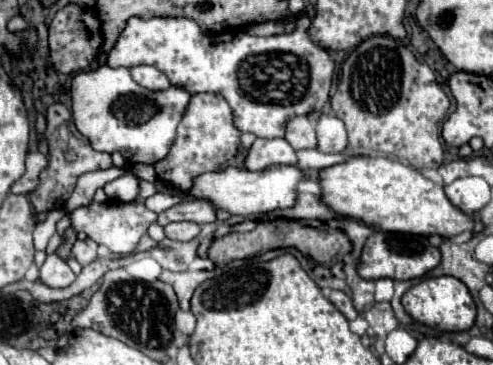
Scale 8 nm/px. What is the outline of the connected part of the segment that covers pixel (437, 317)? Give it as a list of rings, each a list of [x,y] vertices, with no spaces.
[[[427,277],[421,279],[417,285],[413,285],[405,295],[403,295],[403,307],[405,311],[415,319],[421,321],[433,329],[441,331],[467,331],[475,323],[477,315],[477,305],[465,287],[455,277]]]

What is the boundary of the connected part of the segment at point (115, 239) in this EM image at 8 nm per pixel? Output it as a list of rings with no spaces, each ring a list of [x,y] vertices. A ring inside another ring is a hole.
[[[91,203],[87,207],[79,207],[69,213],[71,227],[79,233],[83,231],[87,237],[91,237],[95,243],[109,247],[113,253],[129,255],[135,251],[139,239],[145,235],[147,227],[155,223],[157,213],[149,211],[145,205],[135,203]]]

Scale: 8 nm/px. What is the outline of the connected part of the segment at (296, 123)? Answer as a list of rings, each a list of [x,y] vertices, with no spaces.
[[[293,117],[285,127],[285,139],[293,149],[313,149],[317,145],[315,125],[305,117]]]

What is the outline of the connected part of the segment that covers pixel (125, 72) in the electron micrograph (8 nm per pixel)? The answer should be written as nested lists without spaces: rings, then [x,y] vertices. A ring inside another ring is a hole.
[[[103,65],[103,67],[97,67],[95,71],[77,73],[71,83],[71,109],[73,109],[73,121],[75,121],[77,131],[89,139],[89,143],[95,151],[105,151],[105,153],[117,151],[131,165],[157,163],[169,153],[169,149],[175,141],[177,125],[179,125],[189,101],[191,101],[191,93],[185,87],[171,85],[165,91],[149,91],[149,89],[137,85],[131,79],[129,69],[125,69],[125,67],[113,69],[109,65]]]

